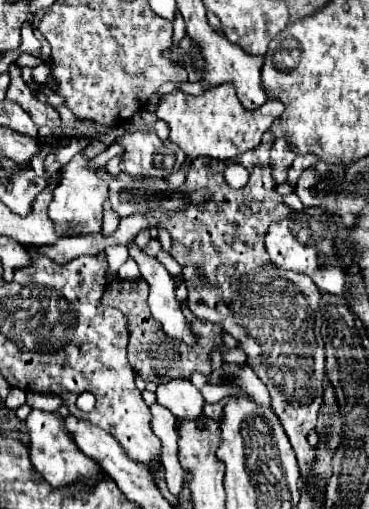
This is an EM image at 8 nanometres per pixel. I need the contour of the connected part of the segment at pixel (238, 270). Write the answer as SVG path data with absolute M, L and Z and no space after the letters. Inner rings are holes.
M269 132L265 134L261 146L235 158L235 162L247 166L249 170L249 182L239 190L229 188L223 180L227 162L191 162L185 184L175 194L189 198L195 190L207 188L209 194L201 206L189 204L177 212L159 208L143 214L131 214L121 218L119 228L107 239L100 233L75 236L57 240L49 246L37 246L37 250L57 264L67 264L81 255L96 256L106 247L126 245L135 240L139 230L159 224L167 228L173 242L171 256L181 264L183 280L189 290L189 310L199 320L221 324L225 332L241 342L247 354L247 364L269 388L271 408L279 416L297 454L301 484L309 484L313 482L315 448L307 442L307 436L315 430L319 406L323 404L325 378L325 344L321 338L323 314L319 308L321 292L313 286L309 276L277 270L263 248L269 222L279 222L285 214L291 214L291 210L283 206L281 194L277 194L271 178L269 150L273 140L273 134ZM193 268L201 268L205 276L205 284L197 288L197 294L193 294Z

